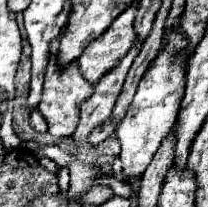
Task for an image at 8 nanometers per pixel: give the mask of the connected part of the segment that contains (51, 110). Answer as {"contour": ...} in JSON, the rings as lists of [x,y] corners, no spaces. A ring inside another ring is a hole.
{"contour":[[[60,36],[54,40],[54,46],[50,46],[52,56],[50,56],[50,66],[46,70],[44,92],[42,92],[42,102],[40,102],[38,110],[48,122],[48,132],[54,138],[64,140],[64,138],[72,138],[72,134],[76,132],[76,126],[78,126],[78,120],[80,120],[80,106],[82,106],[84,100],[88,100],[92,96],[94,86],[84,80],[84,76],[80,74],[76,62],[72,62],[68,68],[58,68],[58,64],[56,64],[58,44],[60,44]]]}

